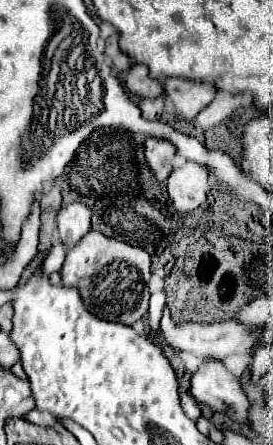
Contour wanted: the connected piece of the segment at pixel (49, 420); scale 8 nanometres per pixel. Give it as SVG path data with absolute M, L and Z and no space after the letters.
M33 409L26 414L25 419L39 426L55 426L58 424L57 417L49 412Z

